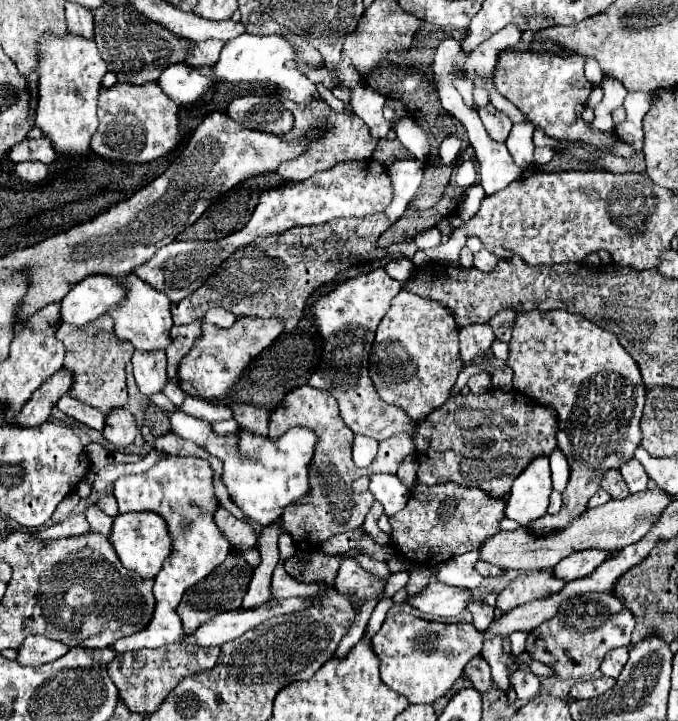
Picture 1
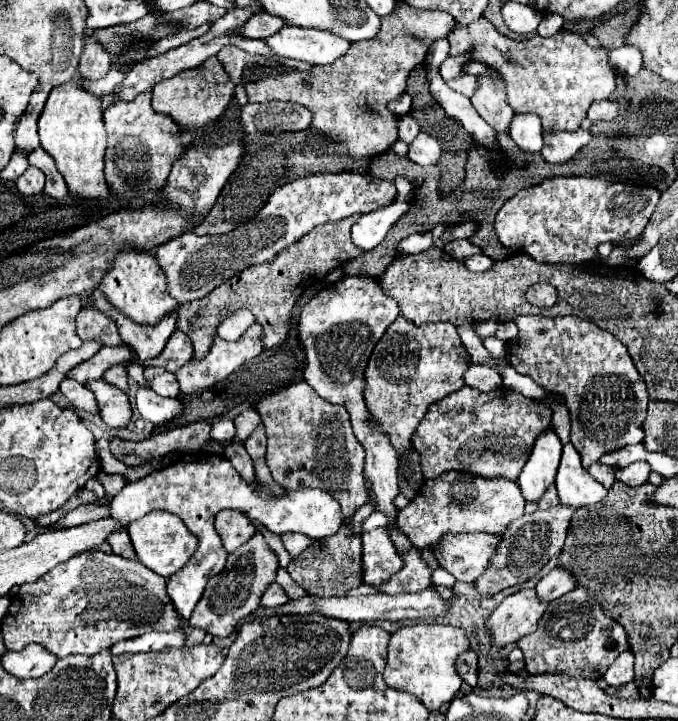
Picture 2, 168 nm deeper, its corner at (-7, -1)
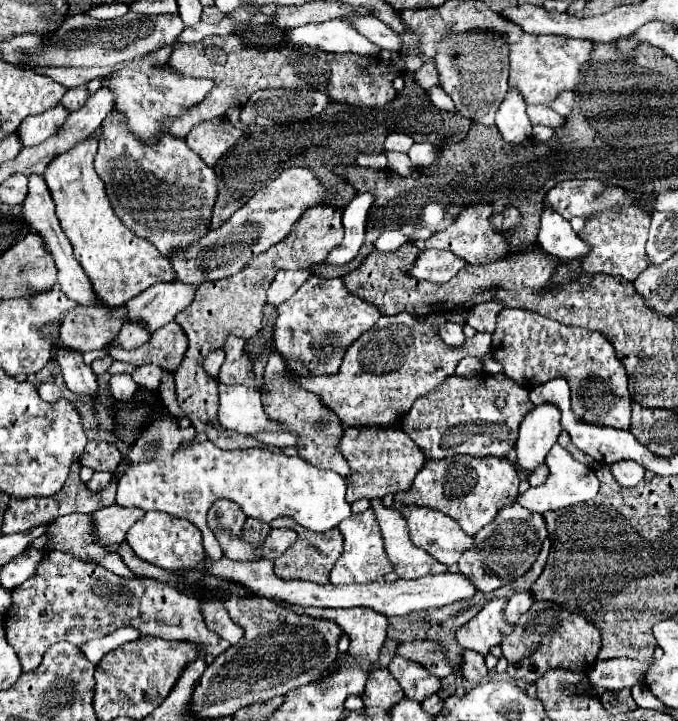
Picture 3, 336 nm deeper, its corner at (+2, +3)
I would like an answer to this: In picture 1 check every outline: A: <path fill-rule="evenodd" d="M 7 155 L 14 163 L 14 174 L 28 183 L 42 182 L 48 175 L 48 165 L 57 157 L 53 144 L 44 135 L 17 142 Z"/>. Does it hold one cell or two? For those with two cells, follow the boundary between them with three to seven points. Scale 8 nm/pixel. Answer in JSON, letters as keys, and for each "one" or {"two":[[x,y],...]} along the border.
{"A":{"two":[[14,165],[17,162],[27,160],[38,160],[47,165]]}}

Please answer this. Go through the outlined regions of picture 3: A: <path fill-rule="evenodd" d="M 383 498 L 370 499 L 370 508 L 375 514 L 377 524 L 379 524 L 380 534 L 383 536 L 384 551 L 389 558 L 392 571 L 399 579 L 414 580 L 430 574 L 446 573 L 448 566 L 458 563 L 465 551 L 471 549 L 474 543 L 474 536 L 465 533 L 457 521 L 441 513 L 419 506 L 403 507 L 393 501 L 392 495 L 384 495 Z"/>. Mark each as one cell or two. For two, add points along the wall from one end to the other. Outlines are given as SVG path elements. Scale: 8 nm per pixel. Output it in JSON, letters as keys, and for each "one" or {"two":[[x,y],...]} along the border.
{"A":{"two":[[382,498],[382,501],[387,506],[397,509],[405,519],[410,540],[447,566]]}}

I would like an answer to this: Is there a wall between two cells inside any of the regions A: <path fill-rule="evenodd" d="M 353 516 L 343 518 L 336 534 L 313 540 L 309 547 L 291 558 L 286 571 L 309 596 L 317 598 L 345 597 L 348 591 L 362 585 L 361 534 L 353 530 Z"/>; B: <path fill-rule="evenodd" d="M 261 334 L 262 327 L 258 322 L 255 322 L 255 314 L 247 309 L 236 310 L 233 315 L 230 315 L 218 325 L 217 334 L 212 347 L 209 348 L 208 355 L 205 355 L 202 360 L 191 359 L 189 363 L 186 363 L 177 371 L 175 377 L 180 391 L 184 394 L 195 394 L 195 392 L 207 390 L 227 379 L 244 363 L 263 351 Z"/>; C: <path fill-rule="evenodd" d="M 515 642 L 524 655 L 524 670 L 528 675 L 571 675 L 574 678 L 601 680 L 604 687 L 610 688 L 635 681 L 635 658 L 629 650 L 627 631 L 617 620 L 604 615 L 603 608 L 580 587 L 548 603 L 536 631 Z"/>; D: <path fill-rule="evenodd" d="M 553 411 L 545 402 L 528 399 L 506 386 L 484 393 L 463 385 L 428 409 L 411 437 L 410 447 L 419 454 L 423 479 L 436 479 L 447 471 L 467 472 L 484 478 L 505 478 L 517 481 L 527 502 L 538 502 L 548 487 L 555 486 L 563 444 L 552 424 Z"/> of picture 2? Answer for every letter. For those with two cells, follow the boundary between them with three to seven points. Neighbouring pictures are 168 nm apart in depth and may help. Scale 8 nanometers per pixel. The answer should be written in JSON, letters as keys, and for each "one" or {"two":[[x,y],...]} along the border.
{"A":"one","B":{"two":[[254,321],[234,341],[225,340],[217,334]]},"C":{"two":[[628,650],[624,650],[611,663],[603,673],[602,680]]},"D":{"two":[[552,426],[545,429],[535,439],[529,455],[517,476],[517,480]]}}

